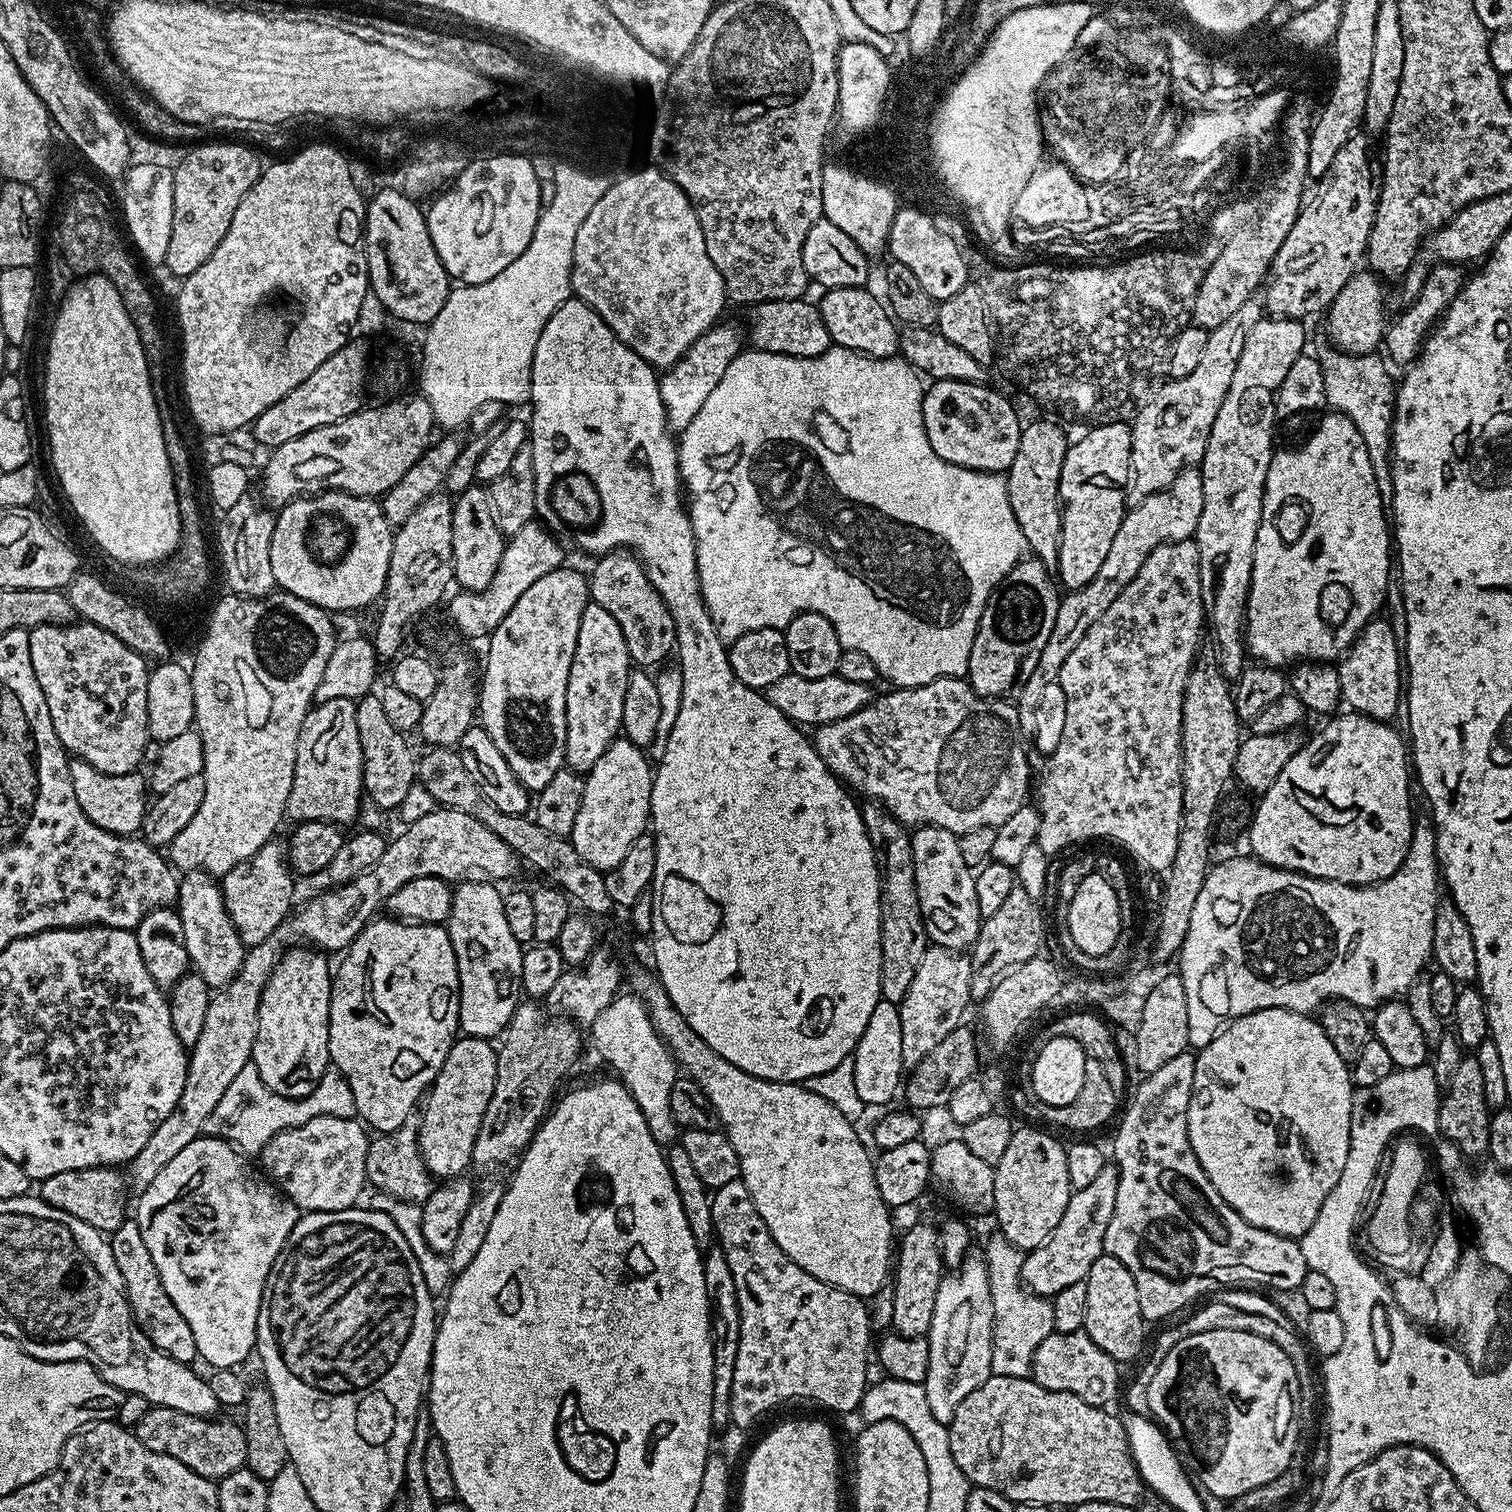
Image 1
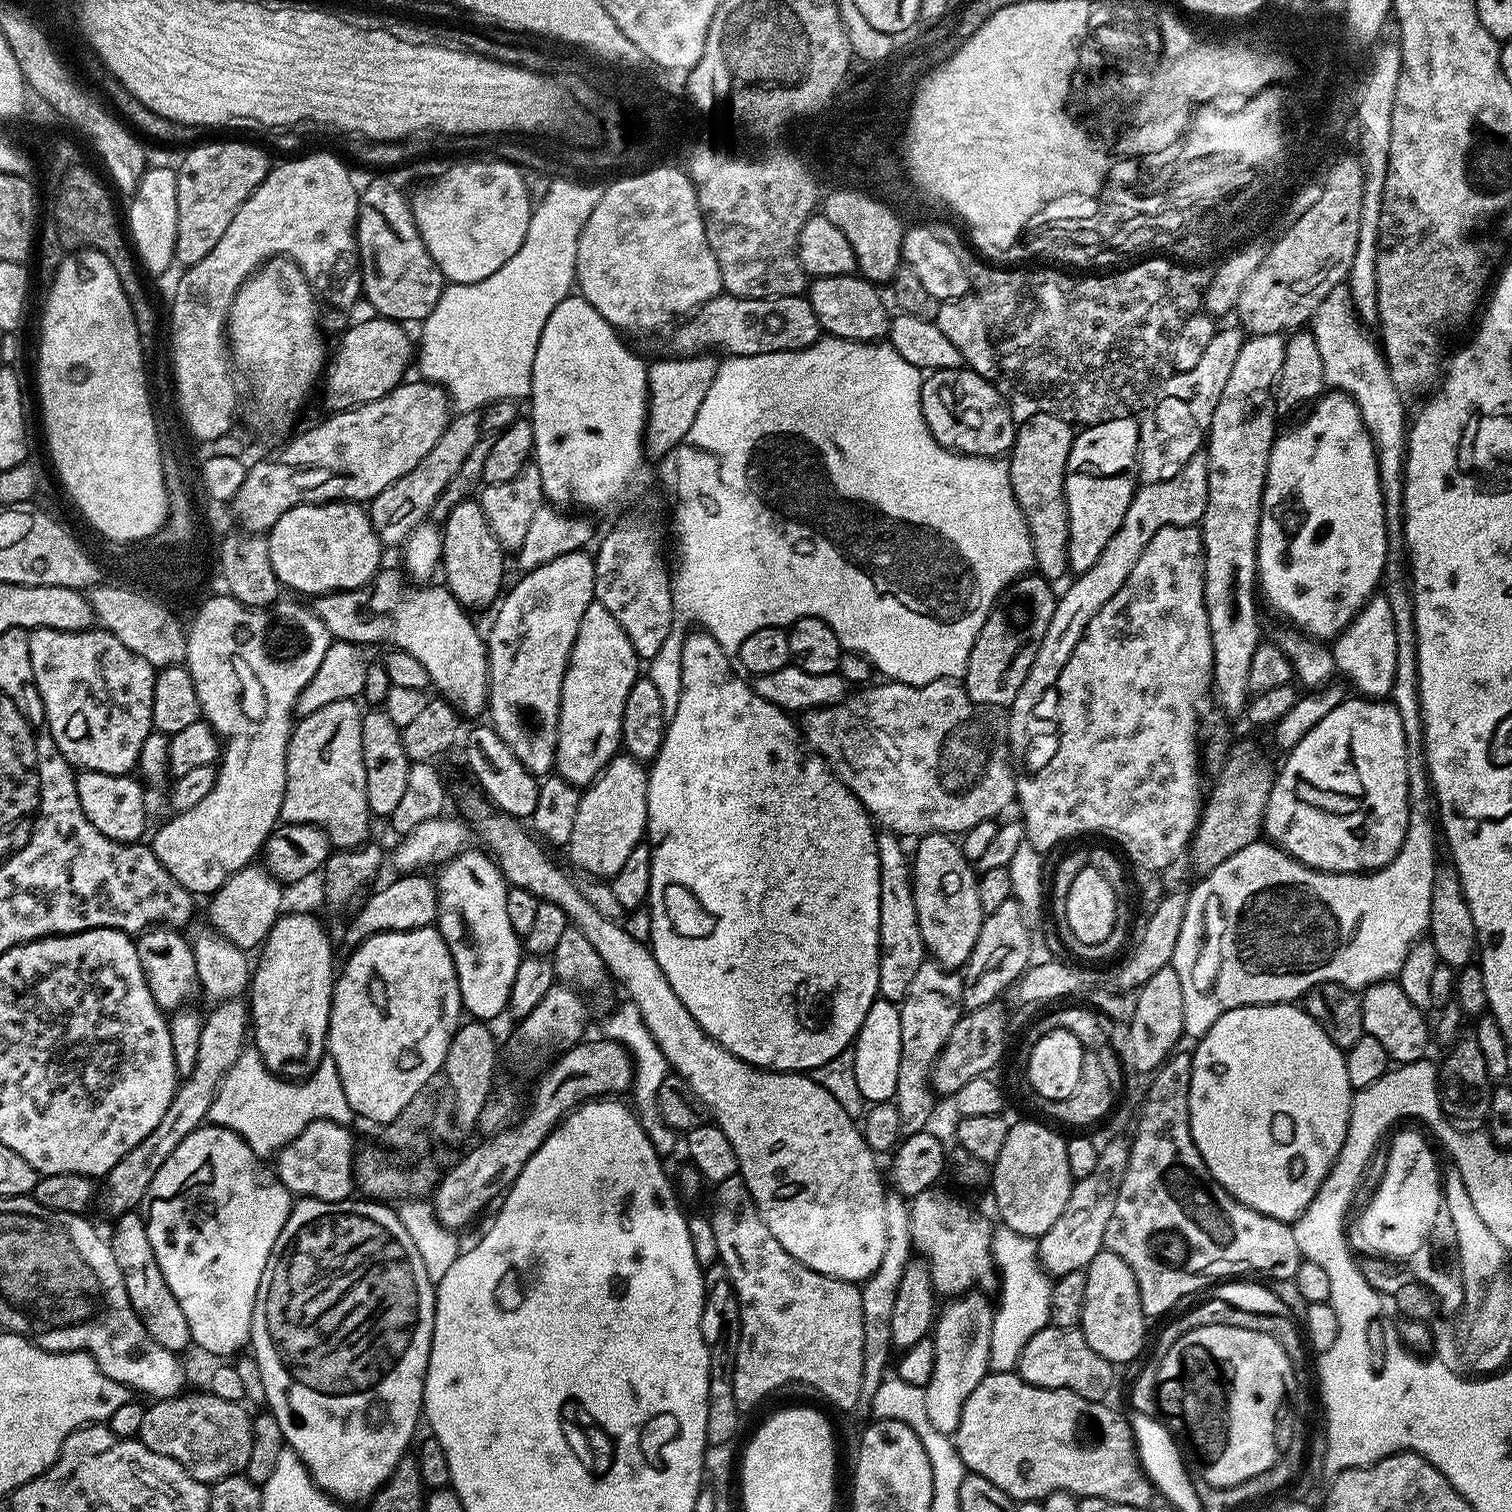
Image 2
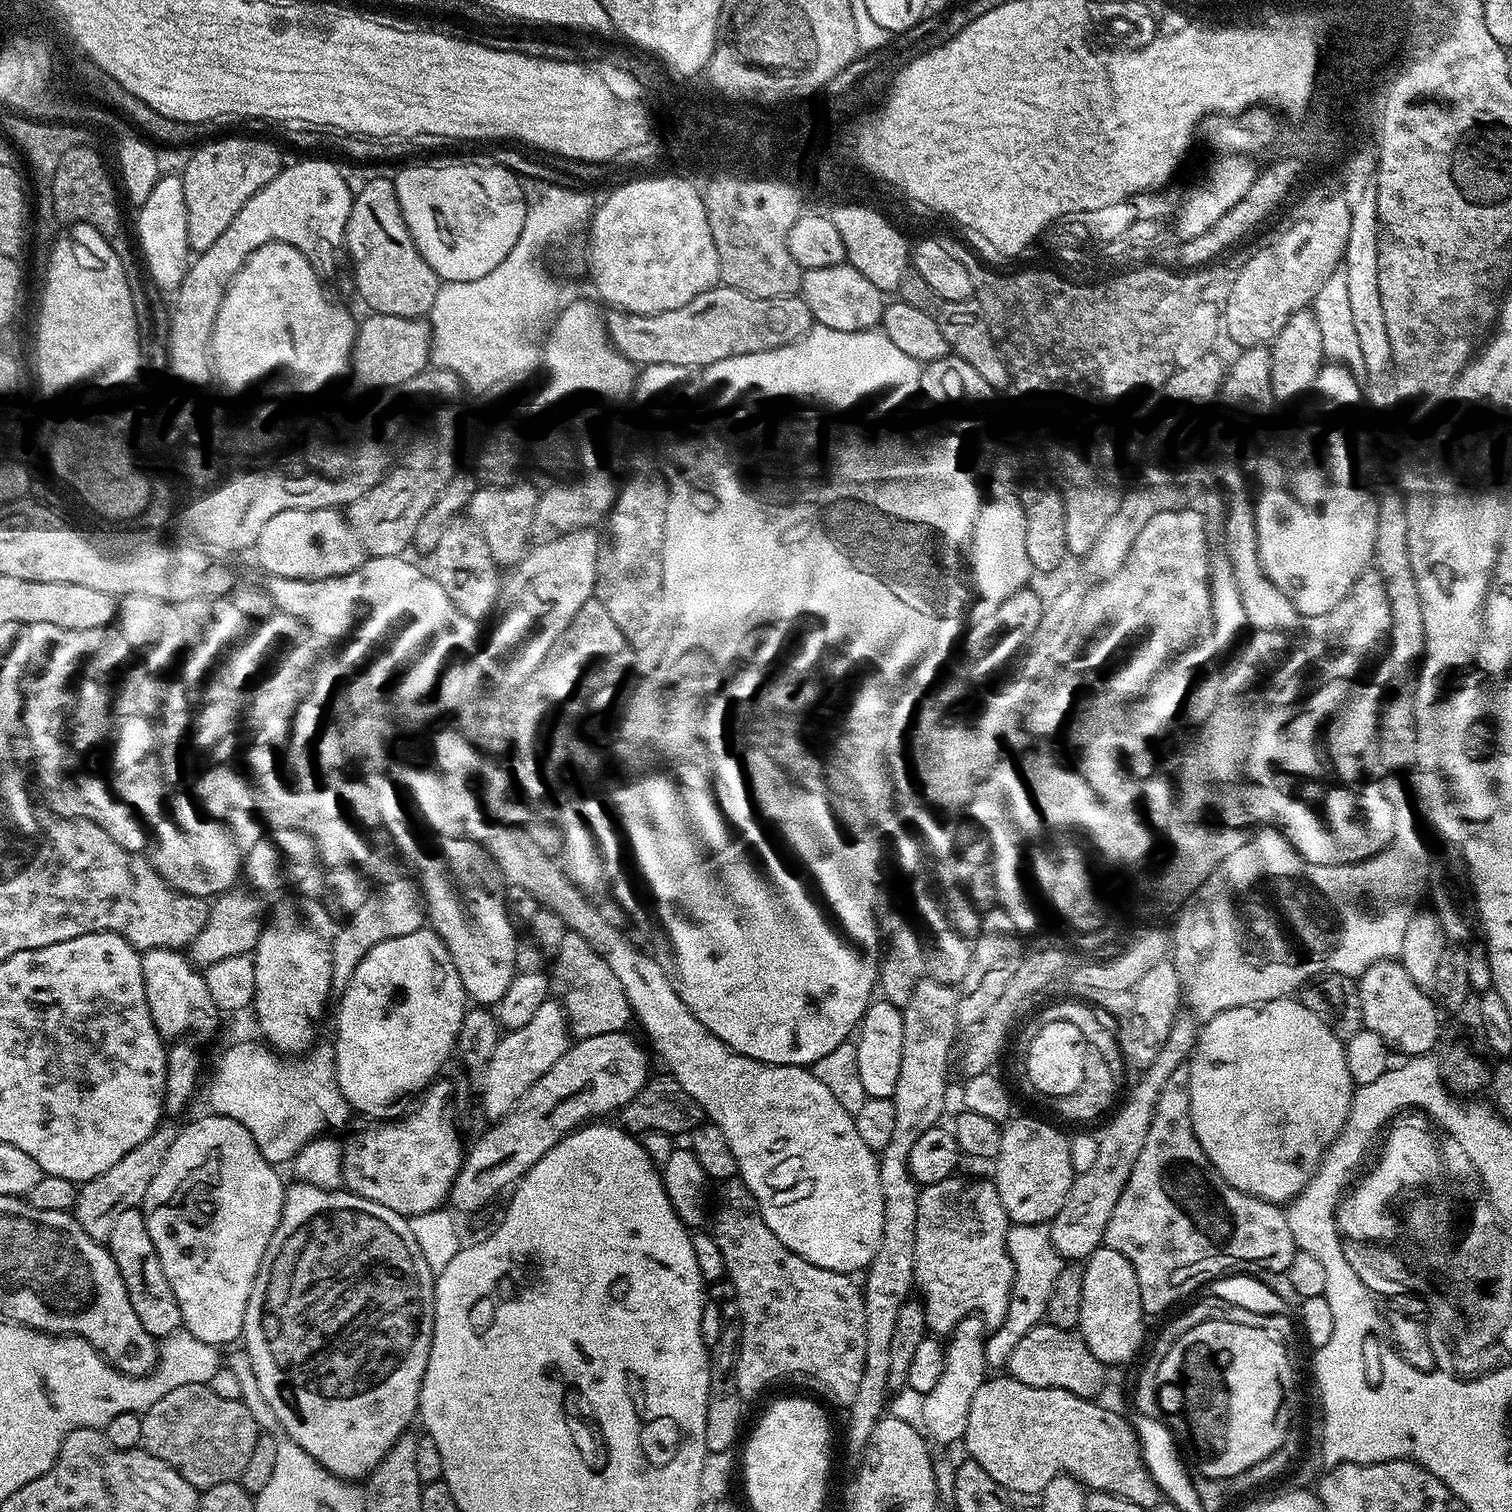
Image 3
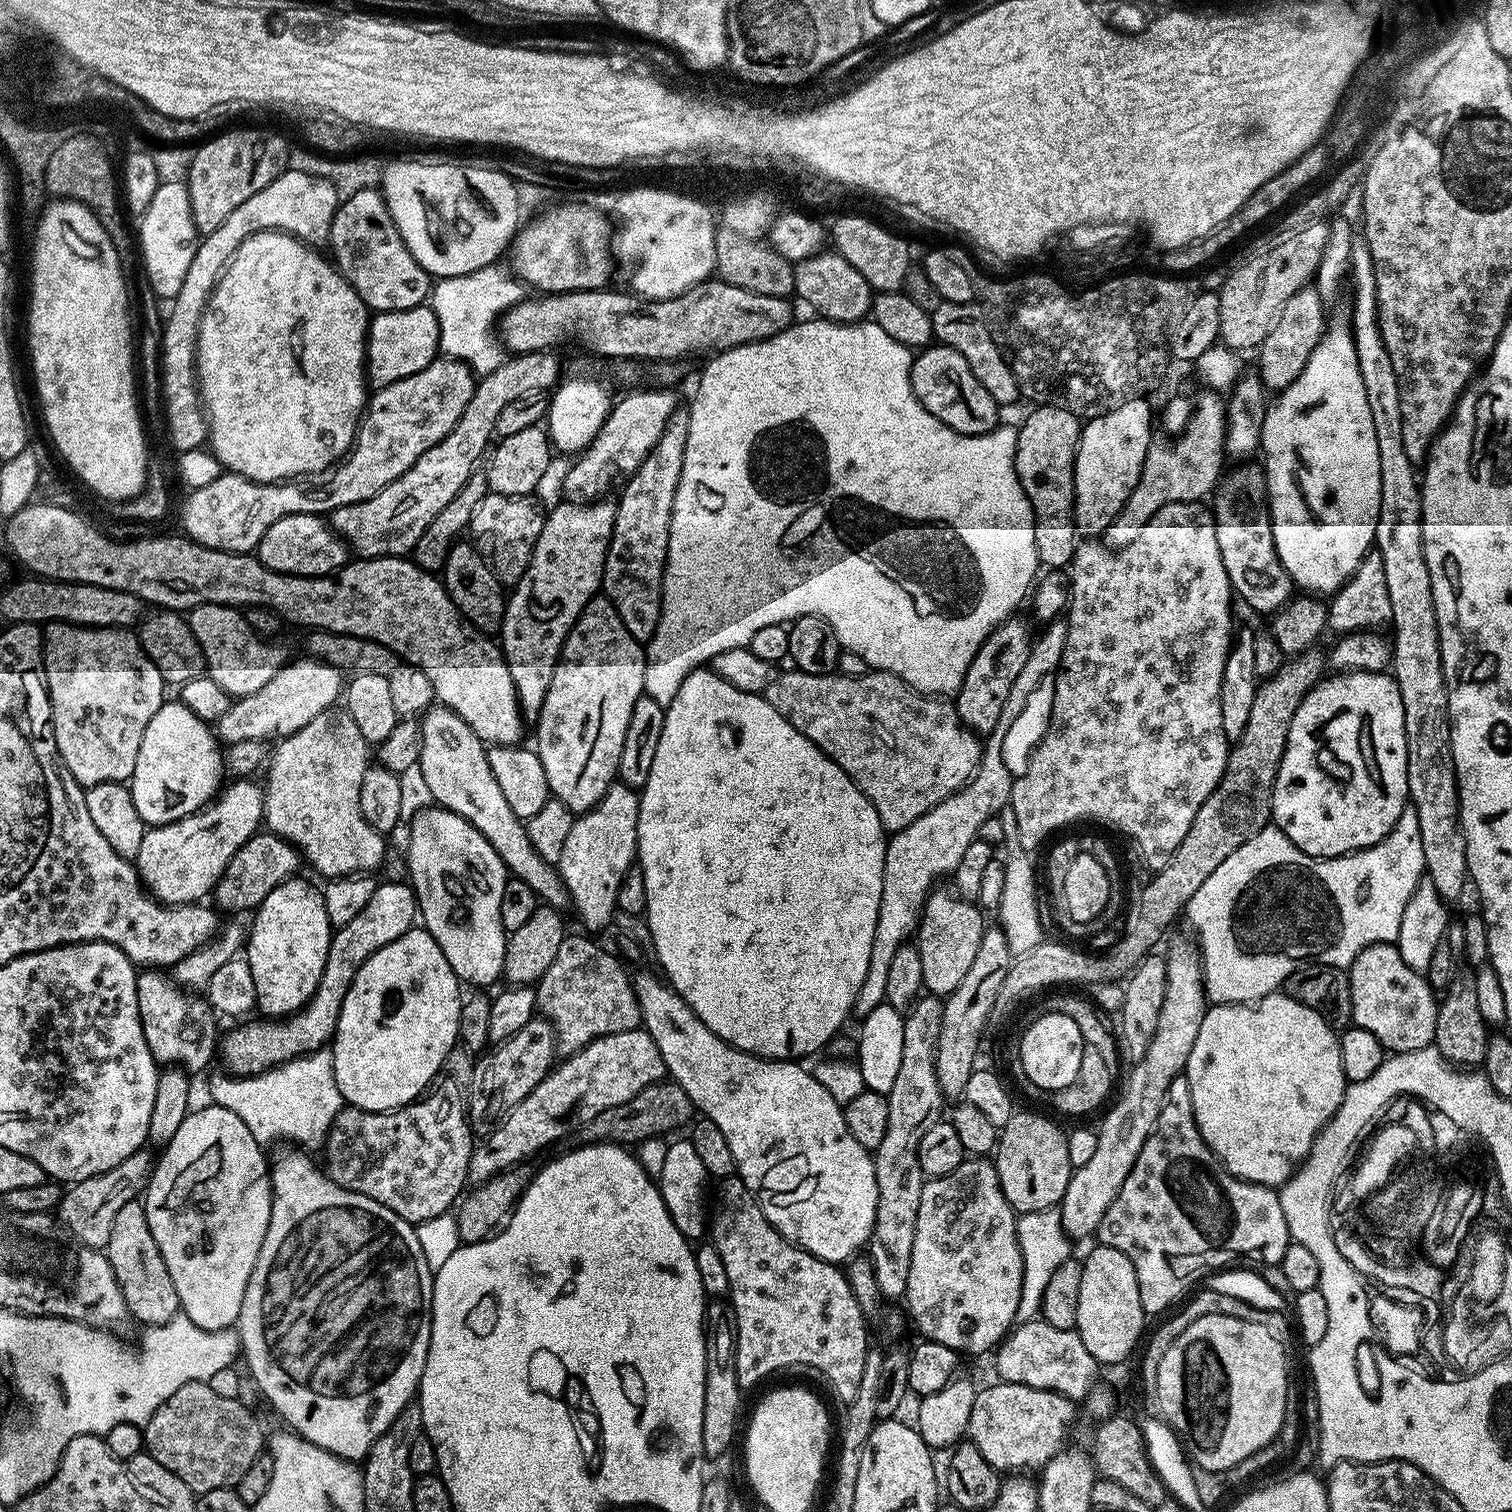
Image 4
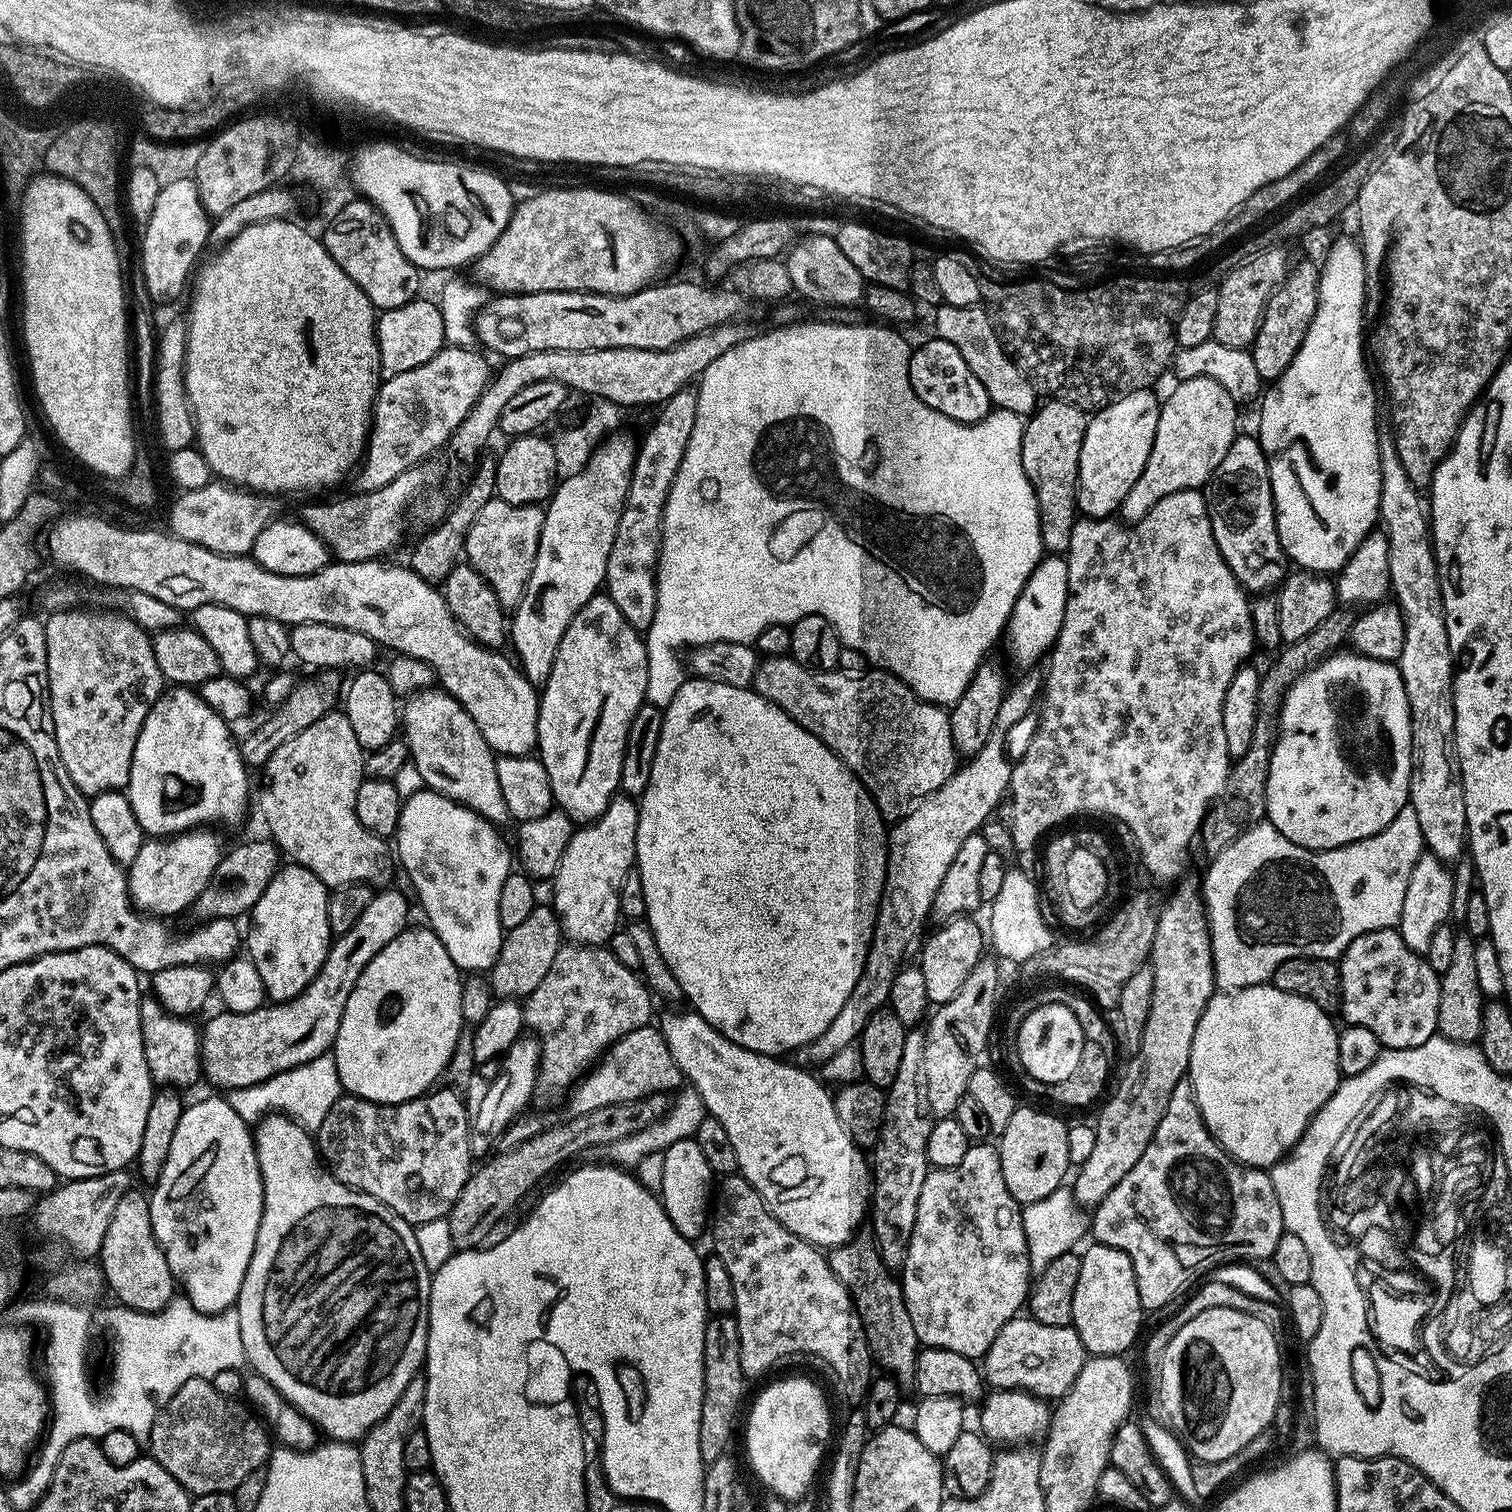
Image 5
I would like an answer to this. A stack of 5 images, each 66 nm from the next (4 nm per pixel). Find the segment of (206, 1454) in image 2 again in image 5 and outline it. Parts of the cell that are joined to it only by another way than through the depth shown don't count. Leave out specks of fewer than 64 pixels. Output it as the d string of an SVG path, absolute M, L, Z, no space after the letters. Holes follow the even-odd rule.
M190 1378L172 1395L170 1402L166 1402L166 1406L161 1408L154 1422L150 1437L151 1459L157 1460L193 1497L220 1496L225 1494L224 1492L235 1493L242 1478L261 1471L270 1459L269 1429L251 1407L243 1403L240 1405L240 1402L231 1396L218 1394L211 1380Z

